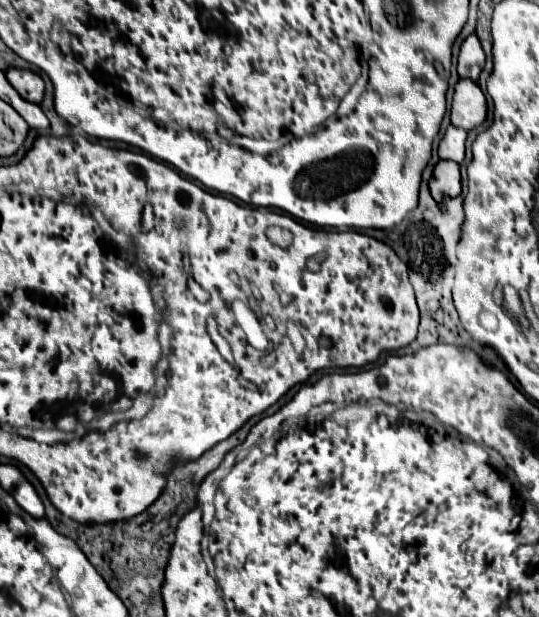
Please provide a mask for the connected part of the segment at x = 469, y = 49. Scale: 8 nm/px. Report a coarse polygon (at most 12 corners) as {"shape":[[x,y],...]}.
{"shape":[[475,34],[463,42],[459,78],[477,82],[483,66],[481,42]]}

